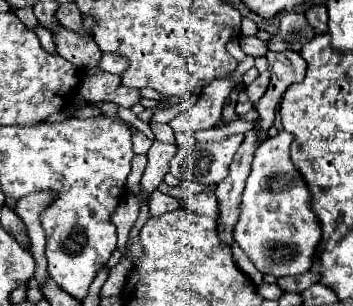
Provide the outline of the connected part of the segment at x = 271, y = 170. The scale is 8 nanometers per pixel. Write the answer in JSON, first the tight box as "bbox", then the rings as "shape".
{"bbox":[234,130,322,278],"shape":[[[282,130],[278,136],[268,138],[258,146],[234,230],[234,240],[254,266],[262,274],[272,274],[276,278],[308,272],[322,238],[318,218],[310,206],[312,194],[290,160],[290,144],[292,134]]]}

